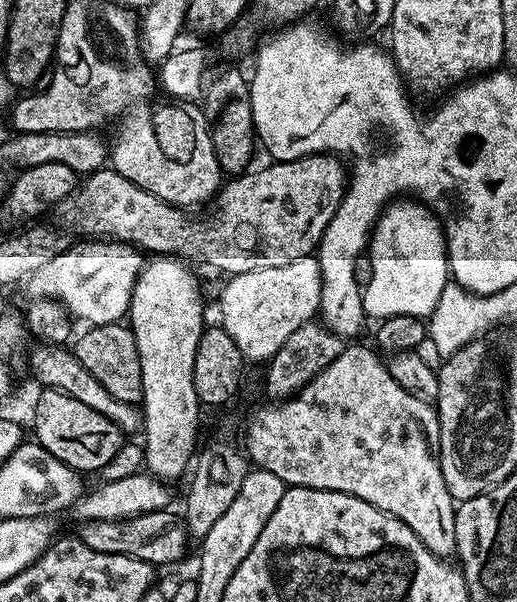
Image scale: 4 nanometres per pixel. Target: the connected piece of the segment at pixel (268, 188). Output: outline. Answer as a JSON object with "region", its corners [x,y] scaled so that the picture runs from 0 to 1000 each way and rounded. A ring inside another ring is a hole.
{"region":[[[650,256],[586,259],[574,266],[518,269],[505,286],[491,286],[482,282],[443,297],[418,321],[404,359],[371,359],[379,355],[323,339],[313,329],[275,316],[275,309],[259,309],[251,296],[236,296],[236,289],[203,276],[191,286],[168,287],[139,322],[106,342],[104,352],[116,357],[114,370],[147,392],[155,390],[149,394],[228,399],[280,420],[294,419],[286,422],[329,425],[358,435],[381,432],[387,439],[427,445],[443,460],[474,455],[478,450],[555,442],[576,429],[605,424],[621,410],[619,397],[625,395],[634,370],[648,362],[650,350],[665,332],[665,319],[669,326],[669,307],[677,292],[669,284],[667,267]]]}

